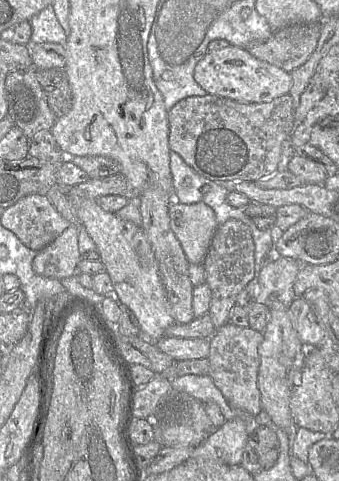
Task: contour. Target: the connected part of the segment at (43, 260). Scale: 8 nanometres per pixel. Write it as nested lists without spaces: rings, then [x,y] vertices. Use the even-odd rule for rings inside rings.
[[[71,224],[53,242],[37,252],[32,261],[32,269],[36,274],[59,281],[76,275],[81,260],[79,225]]]

